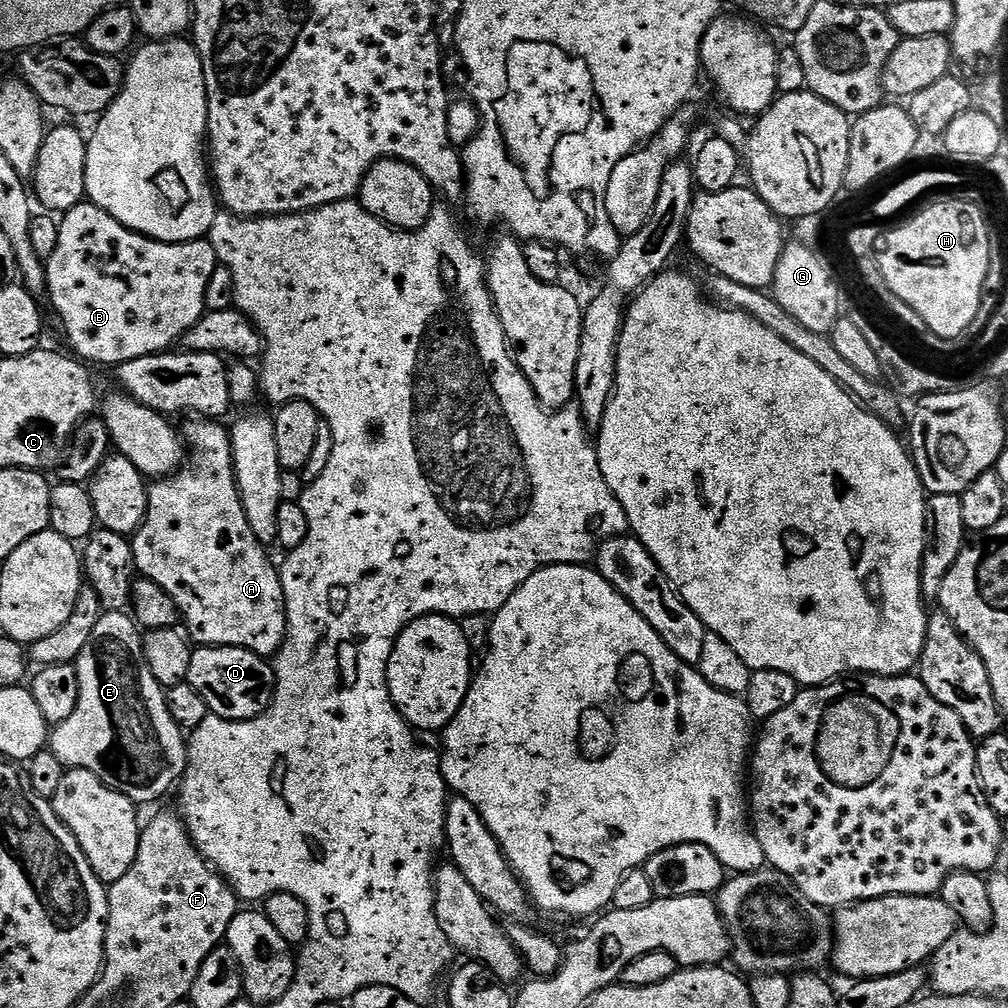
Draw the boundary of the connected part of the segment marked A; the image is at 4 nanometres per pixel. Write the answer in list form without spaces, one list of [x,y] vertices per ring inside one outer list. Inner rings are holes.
[[[192,418],[188,425],[182,429],[182,440],[187,448],[186,459],[179,465],[171,475],[157,479],[148,490],[148,509],[146,516],[131,537],[132,546],[131,561],[135,571],[143,579],[154,582],[162,586],[164,593],[172,599],[176,607],[179,619],[184,620],[183,627],[190,637],[193,645],[203,646],[205,644],[217,644],[218,646],[234,646],[235,648],[245,648],[251,652],[256,652],[262,657],[272,658],[279,652],[284,644],[284,638],[288,634],[286,626],[286,606],[284,605],[284,591],[277,565],[268,561],[265,545],[261,544],[259,538],[250,530],[250,522],[246,522],[246,510],[240,501],[240,492],[236,489],[236,472],[232,469],[232,437],[227,427],[223,428],[223,423],[212,418]]]

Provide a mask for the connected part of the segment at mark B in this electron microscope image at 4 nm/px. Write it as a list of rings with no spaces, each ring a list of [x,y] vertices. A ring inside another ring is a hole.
[[[91,202],[75,204],[69,212],[63,213],[59,217],[58,223],[60,225],[58,246],[55,248],[54,254],[50,254],[50,258],[46,261],[46,297],[48,296],[57,318],[60,319],[61,326],[64,327],[64,336],[68,339],[69,346],[73,348],[71,351],[81,361],[92,366],[95,364],[119,366],[143,356],[155,356],[161,352],[167,352],[175,345],[172,344],[175,340],[176,343],[181,341],[183,336],[204,317],[208,299],[208,284],[212,281],[214,270],[218,267],[216,251],[207,238],[187,240],[181,244],[167,244],[161,240],[151,240],[149,236],[143,236],[141,232],[135,232],[122,226],[122,222],[118,222],[113,216],[106,214],[106,210],[102,210]]]

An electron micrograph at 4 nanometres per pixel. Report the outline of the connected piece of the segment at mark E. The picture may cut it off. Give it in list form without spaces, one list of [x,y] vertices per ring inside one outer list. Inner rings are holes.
[[[108,610],[98,618],[98,626],[94,626],[94,634],[90,634],[90,642],[86,642],[86,650],[75,660],[75,666],[78,670],[78,710],[70,714],[66,722],[55,725],[50,732],[50,750],[62,762],[65,769],[85,768],[90,770],[104,783],[114,790],[121,792],[126,798],[130,798],[133,804],[143,806],[151,800],[156,800],[159,796],[164,796],[168,791],[173,791],[174,785],[183,777],[184,769],[188,767],[188,746],[186,736],[182,729],[170,718],[170,710],[166,706],[166,692],[161,688],[160,683],[150,674],[150,666],[146,666],[144,657],[144,641],[142,639],[141,629],[138,627],[135,619],[124,610]]]

